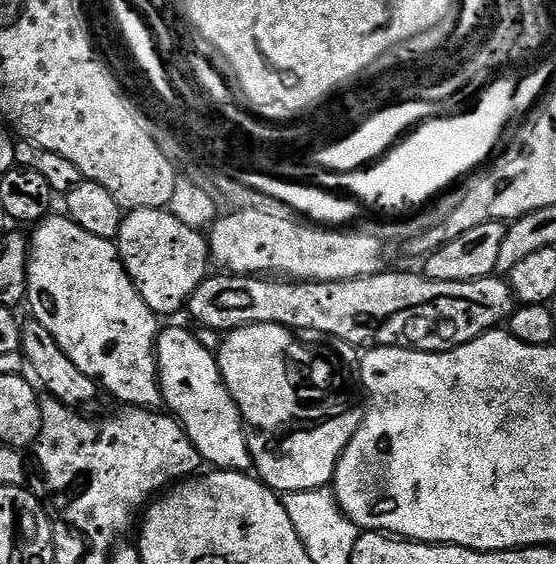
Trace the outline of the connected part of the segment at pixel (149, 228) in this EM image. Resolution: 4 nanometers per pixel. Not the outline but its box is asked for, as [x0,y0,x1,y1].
[114,210,210,316]

